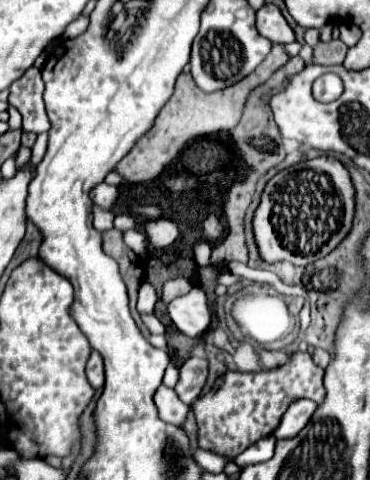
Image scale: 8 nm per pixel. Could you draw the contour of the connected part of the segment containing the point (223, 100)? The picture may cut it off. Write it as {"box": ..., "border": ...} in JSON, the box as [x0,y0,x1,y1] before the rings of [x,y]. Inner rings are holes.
{"box":[115,45,291,183],"border":[[[273,45],[267,59],[251,73],[247,79],[231,85],[231,89],[215,91],[211,95],[199,91],[193,77],[189,73],[181,73],[175,85],[173,97],[167,101],[163,111],[159,111],[159,119],[155,119],[155,127],[149,131],[149,135],[143,135],[143,139],[119,161],[115,167],[125,181],[129,183],[149,183],[161,175],[161,171],[181,153],[181,149],[187,145],[189,139],[217,133],[217,131],[231,131],[235,123],[239,123],[243,115],[243,103],[247,103],[247,97],[251,91],[259,85],[263,85],[279,67],[283,67],[291,55],[283,49],[283,45]]]}

